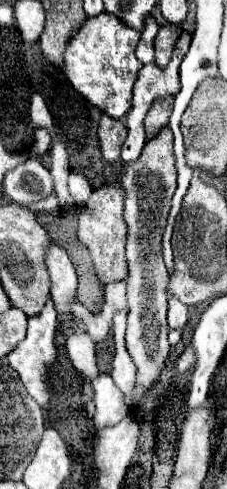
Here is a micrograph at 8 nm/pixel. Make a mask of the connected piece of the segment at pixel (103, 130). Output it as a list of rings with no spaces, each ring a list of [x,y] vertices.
[[[103,114],[99,124],[99,144],[101,144],[101,154],[107,162],[119,160],[125,138],[127,138],[125,124],[121,120],[113,120],[107,114]]]

